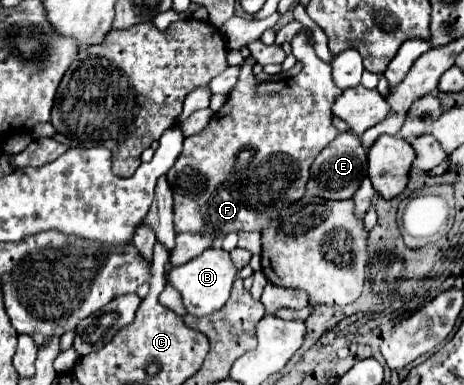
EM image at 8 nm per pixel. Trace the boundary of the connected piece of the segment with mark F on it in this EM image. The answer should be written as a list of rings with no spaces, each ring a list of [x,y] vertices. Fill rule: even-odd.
[[[300,32],[300,56],[304,56],[304,68],[302,68],[302,72],[300,72],[298,76],[286,78],[286,80],[278,80],[278,82],[260,82],[260,84],[254,80],[254,74],[252,74],[252,64],[257,62],[254,58],[248,58],[248,60],[244,62],[244,66],[242,66],[238,84],[234,86],[232,94],[230,94],[228,100],[226,100],[226,104],[216,112],[216,116],[208,122],[208,126],[206,126],[200,134],[184,138],[184,150],[182,150],[182,154],[178,156],[178,160],[176,160],[176,164],[172,166],[172,170],[168,170],[168,182],[170,182],[172,194],[174,194],[174,230],[176,230],[176,234],[182,234],[182,232],[192,232],[192,234],[196,234],[196,232],[200,232],[200,234],[204,234],[204,236],[212,236],[212,238],[222,240],[222,238],[224,238],[226,234],[230,234],[230,232],[240,232],[240,230],[244,230],[244,232],[252,232],[252,230],[262,232],[262,230],[280,214],[280,210],[282,210],[284,206],[290,206],[292,202],[298,202],[298,200],[304,196],[304,190],[306,190],[306,184],[308,184],[308,170],[310,170],[314,158],[316,158],[316,156],[336,138],[336,134],[338,134],[338,130],[332,126],[332,112],[330,112],[330,108],[332,108],[336,96],[338,96],[342,90],[332,82],[330,64],[322,62],[322,60],[314,54],[314,48],[308,44],[308,38],[306,38],[304,32]],[[242,148],[252,150],[254,156],[252,156],[250,164],[248,164],[244,170],[238,170],[238,168],[236,168],[236,162],[238,162],[238,152],[240,152]]]

